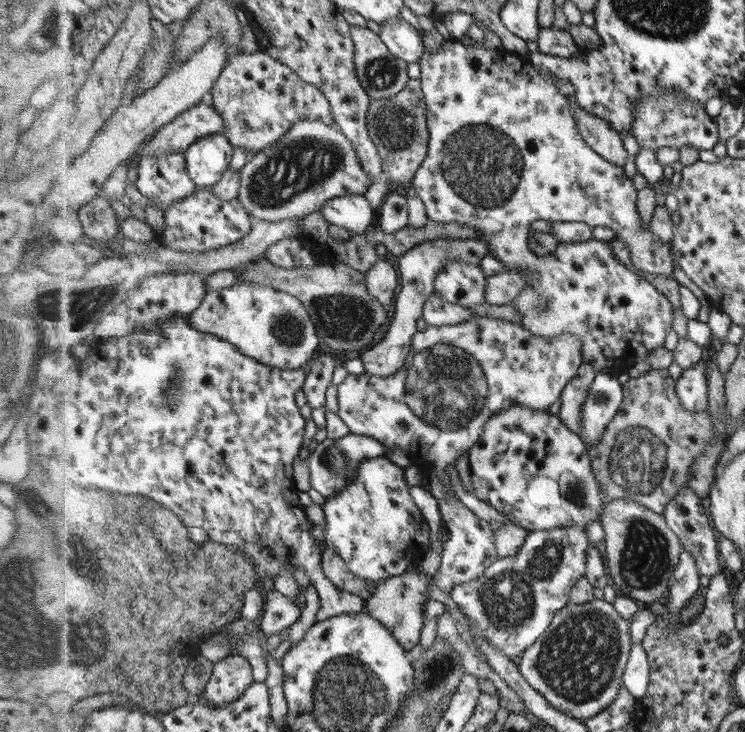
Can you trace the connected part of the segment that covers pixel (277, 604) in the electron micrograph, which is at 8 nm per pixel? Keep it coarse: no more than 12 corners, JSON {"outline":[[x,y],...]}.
{"outline":[[278,590],[266,594],[261,629],[282,634],[298,622],[302,608]]}

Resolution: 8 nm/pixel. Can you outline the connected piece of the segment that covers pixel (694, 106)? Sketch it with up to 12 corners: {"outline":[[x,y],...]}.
{"outline":[[677,90],[639,98],[636,170],[663,178],[657,150],[712,150],[715,118]]}

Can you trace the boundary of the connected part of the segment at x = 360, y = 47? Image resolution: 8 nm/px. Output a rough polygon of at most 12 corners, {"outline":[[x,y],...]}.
{"outline":[[351,26],[356,76],[373,101],[404,91],[407,62]]}

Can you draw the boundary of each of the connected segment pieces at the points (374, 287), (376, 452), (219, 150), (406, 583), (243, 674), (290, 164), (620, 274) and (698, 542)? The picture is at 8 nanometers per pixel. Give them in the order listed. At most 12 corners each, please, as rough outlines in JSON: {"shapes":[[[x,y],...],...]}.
{"shapes":[[[380,257],[364,273],[372,297],[388,305],[398,288],[395,261]],[[349,433],[318,443],[311,488],[329,499],[356,479],[359,462],[385,456],[374,438]],[[224,133],[187,149],[188,171],[214,187],[231,169],[232,141]],[[415,567],[376,586],[367,613],[410,650],[420,642],[429,577]],[[230,654],[215,663],[201,696],[225,708],[255,680],[250,660]],[[320,119],[250,156],[240,199],[256,221],[364,196],[352,141]],[[424,51],[411,181],[506,270],[517,324],[618,377],[673,328],[674,276],[624,167],[526,56]],[[684,486],[663,515],[700,575],[723,566],[706,503]]]}

